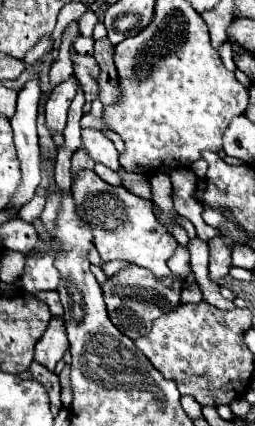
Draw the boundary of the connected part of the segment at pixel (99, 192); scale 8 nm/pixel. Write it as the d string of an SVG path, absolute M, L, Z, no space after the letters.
M84 170L82 174L78 174L72 182L74 190L74 202L76 202L76 212L80 216L82 222L86 222L88 226L102 226L108 232L94 232L94 246L100 252L100 258L104 262L108 260L126 260L130 264L142 266L146 270L150 270L158 280L162 278L172 278L178 282L184 282L180 276L176 276L170 268L168 268L168 260L174 256L178 242L174 240L172 234L166 234L166 230L162 230L160 222L156 220L154 212L152 212L152 202L138 198L134 194L130 194L128 190L124 190L122 186L118 186L118 196L114 194L114 188L110 184L106 184L98 174L94 174L92 170Z

